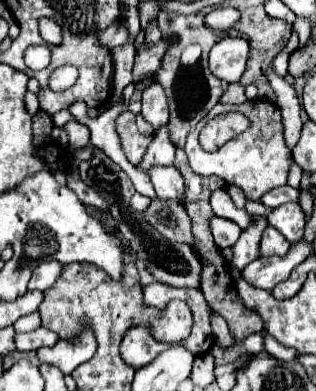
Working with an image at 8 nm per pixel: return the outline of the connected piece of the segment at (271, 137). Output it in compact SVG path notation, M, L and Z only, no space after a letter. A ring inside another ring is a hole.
M254 100L254 102L244 102L244 104L216 104L204 118L212 120L214 116L222 114L222 112L240 112L250 120L250 128L244 130L242 134L234 136L232 140L228 140L220 150L216 152L204 152L200 142L198 142L198 134L202 130L202 126L198 124L188 140L186 140L186 154L190 160L190 166L196 174L200 176L218 176L228 184L236 184L246 192L248 200L260 200L260 196L272 188L284 186L286 178L288 178L288 170L292 166L292 154L290 148L284 142L284 130L282 130L282 114L280 108L272 102L264 102L264 100Z

